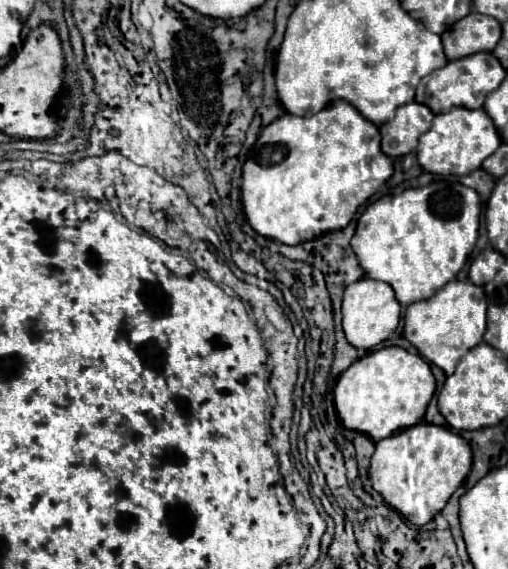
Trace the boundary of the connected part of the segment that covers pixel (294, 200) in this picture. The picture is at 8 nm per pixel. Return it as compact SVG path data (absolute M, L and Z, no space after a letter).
M337 99L311 117L285 113L273 123L261 127L249 159L243 165L241 203L249 225L259 235L285 245L297 245L305 243L305 239L317 239L317 235L345 229L359 205L375 195L391 175L393 161L381 151L377 125L369 123L369 119L365 119L351 103Z

